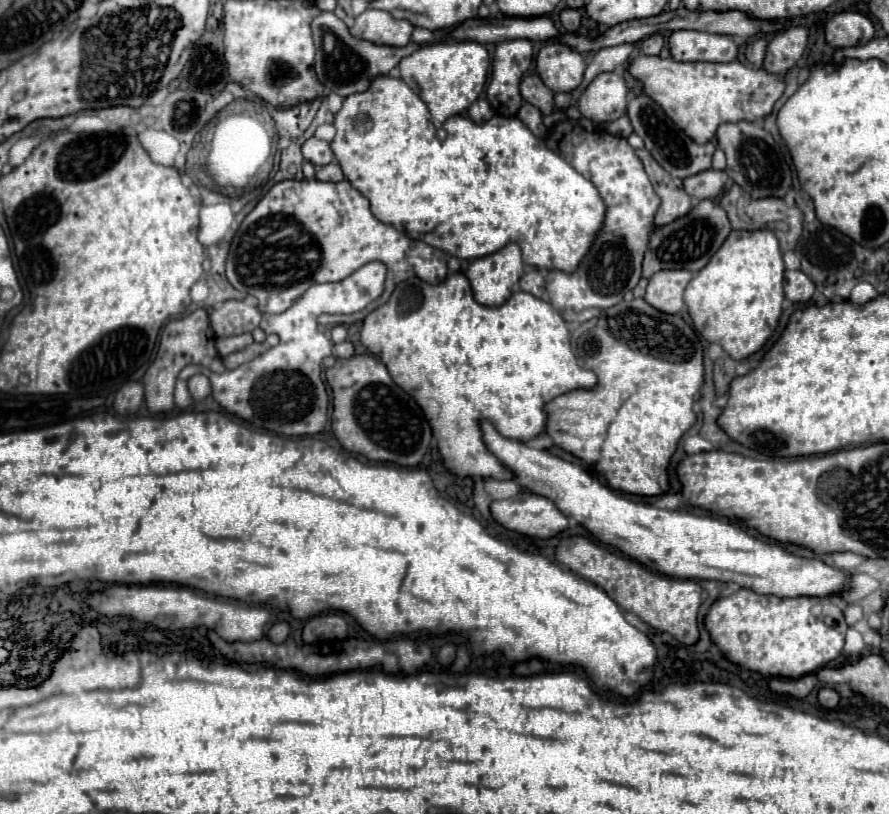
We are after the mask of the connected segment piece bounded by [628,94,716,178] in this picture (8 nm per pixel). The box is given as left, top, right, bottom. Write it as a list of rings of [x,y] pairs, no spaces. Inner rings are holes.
[[[638,94],[634,96],[634,100],[628,106],[628,116],[632,120],[634,132],[644,140],[646,150],[654,156],[654,160],[670,174],[676,178],[688,178],[694,176],[698,172],[704,172],[710,168],[712,164],[712,154],[716,150],[714,142],[706,142],[706,144],[696,144],[690,136],[686,136],[678,126],[674,126],[674,122],[664,114],[664,110],[650,100],[646,94]]]

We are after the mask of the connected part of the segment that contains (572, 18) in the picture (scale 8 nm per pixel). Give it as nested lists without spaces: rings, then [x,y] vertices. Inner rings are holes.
[[[566,8],[566,10],[560,12],[560,22],[568,32],[576,32],[580,28],[580,12]]]

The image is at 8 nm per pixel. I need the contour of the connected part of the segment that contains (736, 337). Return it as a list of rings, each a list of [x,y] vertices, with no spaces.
[[[732,230],[710,262],[684,290],[688,314],[708,342],[716,342],[734,360],[754,354],[772,336],[782,314],[784,260],[772,230]]]

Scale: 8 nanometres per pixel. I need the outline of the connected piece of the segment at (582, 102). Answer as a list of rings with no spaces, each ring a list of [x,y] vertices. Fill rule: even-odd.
[[[598,74],[594,82],[582,92],[578,100],[578,110],[584,118],[594,122],[610,122],[620,118],[626,112],[628,102],[628,88],[626,82],[614,74]]]

